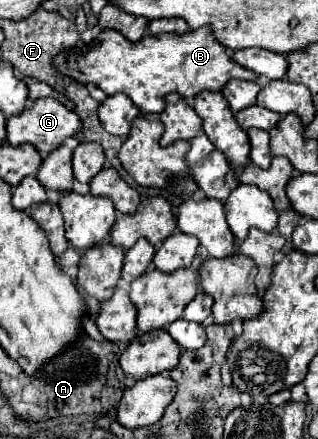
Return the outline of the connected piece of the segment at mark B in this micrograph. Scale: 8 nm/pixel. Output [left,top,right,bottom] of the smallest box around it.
[54,26,288,114]

